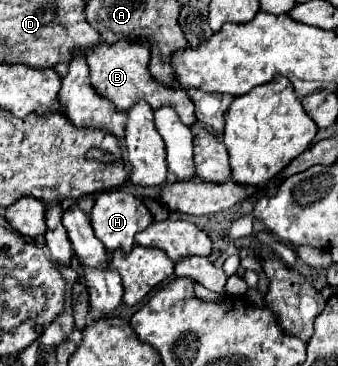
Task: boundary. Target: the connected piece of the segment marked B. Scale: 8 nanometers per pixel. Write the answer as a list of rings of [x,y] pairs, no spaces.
[[[119,41],[115,45],[97,45],[95,49],[77,49],[77,53],[83,53],[89,61],[91,67],[91,83],[95,85],[97,93],[111,101],[115,105],[117,111],[129,111],[131,105],[135,105],[137,101],[147,101],[151,105],[153,111],[161,109],[161,107],[171,107],[175,109],[175,113],[181,117],[181,121],[187,127],[195,125],[195,115],[193,115],[193,101],[189,99],[189,91],[183,91],[181,87],[167,87],[159,81],[155,81],[149,71],[147,71],[147,63],[149,63],[149,45],[147,41]]]

